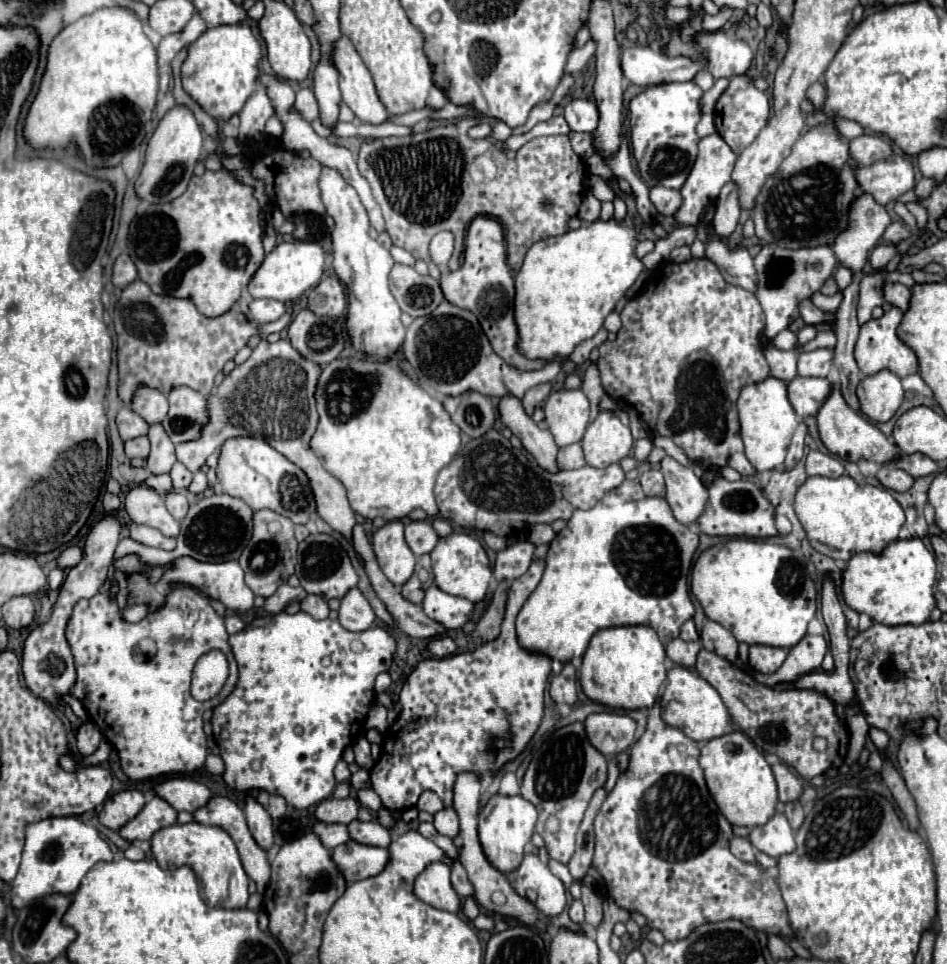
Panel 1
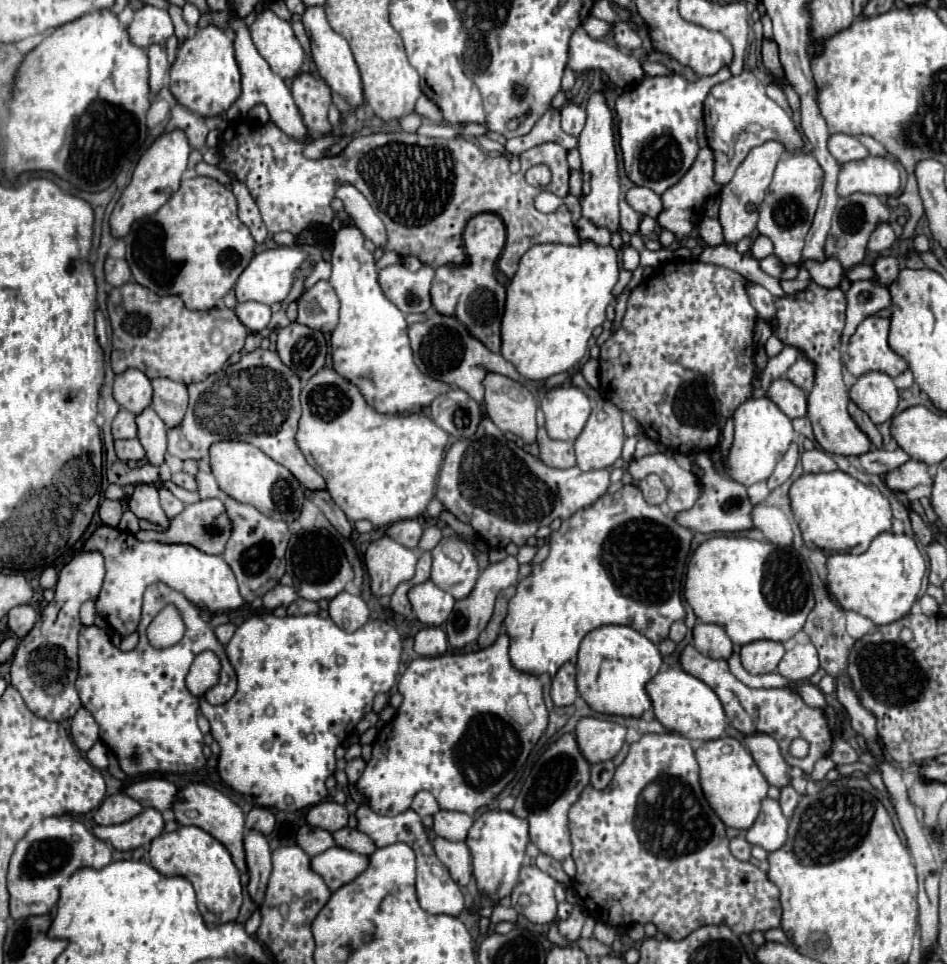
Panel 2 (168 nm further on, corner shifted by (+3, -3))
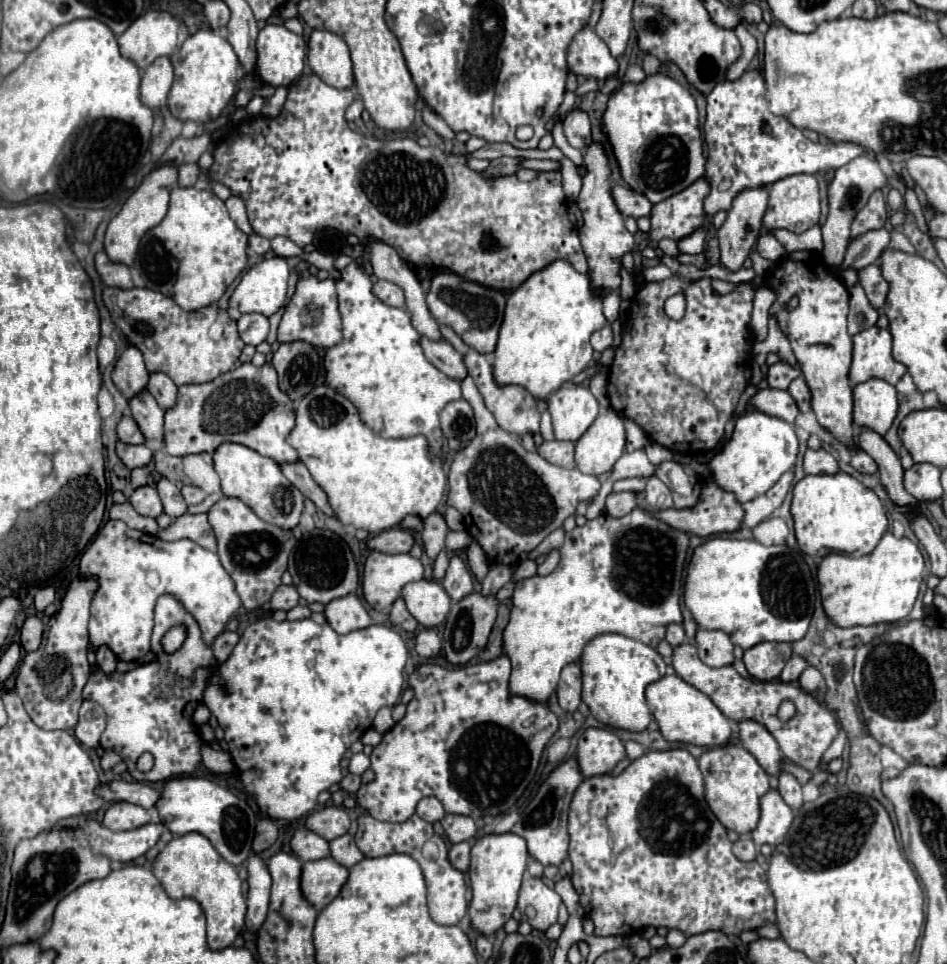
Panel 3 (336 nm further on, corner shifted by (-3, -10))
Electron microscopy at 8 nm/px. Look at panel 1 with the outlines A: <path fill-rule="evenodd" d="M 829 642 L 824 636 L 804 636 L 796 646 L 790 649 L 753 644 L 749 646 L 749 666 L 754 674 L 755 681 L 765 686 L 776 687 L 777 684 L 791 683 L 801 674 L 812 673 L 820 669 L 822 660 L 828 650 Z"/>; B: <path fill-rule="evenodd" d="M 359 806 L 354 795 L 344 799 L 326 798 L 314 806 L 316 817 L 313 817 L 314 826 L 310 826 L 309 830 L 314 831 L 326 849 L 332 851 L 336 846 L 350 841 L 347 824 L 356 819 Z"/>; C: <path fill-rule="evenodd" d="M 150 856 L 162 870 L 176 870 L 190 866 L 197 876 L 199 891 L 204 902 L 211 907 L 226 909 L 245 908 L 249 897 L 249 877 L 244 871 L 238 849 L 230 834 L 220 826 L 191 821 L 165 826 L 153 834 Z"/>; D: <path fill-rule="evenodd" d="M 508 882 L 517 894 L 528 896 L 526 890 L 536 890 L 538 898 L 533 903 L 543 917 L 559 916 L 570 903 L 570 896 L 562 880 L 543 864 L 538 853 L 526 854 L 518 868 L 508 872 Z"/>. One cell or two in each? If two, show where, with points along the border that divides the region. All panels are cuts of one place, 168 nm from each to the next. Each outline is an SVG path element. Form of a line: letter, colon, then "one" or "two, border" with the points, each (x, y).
A: two, border (789, 649), (787, 656), (778, 669), (770, 674), (756, 673)
B: two, border (314, 820), (330, 822), (346, 824)
C: one
D: one

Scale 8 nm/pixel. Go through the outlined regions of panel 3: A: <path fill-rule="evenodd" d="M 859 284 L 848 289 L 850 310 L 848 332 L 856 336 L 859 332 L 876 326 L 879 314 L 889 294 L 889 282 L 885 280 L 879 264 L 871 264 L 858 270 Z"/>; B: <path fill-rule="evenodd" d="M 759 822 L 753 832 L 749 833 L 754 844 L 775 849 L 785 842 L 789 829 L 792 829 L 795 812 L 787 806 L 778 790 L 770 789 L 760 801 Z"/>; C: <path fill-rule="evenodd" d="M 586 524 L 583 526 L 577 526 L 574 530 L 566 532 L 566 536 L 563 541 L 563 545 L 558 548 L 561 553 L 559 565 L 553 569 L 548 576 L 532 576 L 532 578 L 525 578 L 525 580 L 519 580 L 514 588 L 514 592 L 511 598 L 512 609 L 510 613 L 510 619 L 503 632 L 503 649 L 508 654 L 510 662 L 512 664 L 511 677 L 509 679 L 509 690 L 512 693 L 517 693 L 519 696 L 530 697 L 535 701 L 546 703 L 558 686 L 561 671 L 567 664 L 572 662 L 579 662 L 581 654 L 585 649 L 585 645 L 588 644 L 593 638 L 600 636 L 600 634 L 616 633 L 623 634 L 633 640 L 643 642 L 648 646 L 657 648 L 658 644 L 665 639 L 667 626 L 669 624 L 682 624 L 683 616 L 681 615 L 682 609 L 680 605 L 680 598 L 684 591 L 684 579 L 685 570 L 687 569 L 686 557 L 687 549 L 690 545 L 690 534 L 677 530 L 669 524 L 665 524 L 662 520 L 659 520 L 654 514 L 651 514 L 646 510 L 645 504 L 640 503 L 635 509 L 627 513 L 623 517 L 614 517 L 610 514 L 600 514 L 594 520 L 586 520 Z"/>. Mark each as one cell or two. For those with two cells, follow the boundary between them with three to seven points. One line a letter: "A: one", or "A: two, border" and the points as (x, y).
A: two, border (859, 283), (868, 299), (880, 310)
B: one
C: one

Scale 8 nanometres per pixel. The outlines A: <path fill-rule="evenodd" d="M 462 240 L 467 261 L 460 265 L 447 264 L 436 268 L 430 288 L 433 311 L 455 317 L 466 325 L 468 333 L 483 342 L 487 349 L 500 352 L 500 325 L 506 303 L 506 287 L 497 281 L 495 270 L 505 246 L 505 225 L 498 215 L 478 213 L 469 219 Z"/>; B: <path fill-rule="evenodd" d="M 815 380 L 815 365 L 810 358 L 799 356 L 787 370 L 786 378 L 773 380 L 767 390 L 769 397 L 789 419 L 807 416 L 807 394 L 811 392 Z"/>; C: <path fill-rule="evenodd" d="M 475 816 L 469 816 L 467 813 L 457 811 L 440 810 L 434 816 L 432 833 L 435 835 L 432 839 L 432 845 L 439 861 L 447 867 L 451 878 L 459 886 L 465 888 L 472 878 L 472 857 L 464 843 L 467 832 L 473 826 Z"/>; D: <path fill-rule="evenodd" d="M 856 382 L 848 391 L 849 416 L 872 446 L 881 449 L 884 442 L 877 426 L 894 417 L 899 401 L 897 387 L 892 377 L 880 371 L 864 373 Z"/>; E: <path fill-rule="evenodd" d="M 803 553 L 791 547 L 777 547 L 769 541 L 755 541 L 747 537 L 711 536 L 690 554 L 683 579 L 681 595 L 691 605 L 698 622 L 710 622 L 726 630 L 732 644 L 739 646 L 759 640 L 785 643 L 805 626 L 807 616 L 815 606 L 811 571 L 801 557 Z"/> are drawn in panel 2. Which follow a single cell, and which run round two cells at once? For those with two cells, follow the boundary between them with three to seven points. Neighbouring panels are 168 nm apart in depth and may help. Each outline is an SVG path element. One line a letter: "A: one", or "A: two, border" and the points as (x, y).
A: one
B: two, border (786, 378), (797, 386), (807, 393)
C: two, border (435, 836), (438, 835), (449, 840), (463, 841)
D: two, border (850, 402), (854, 402), (877, 425)
E: one

